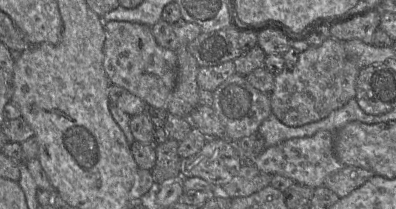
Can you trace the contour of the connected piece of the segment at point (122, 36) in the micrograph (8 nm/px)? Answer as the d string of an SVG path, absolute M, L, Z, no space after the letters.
M134 22L104 23L103 68L111 85L120 86L143 100L148 107L164 108L172 94L177 78L177 55L161 47L151 27Z

